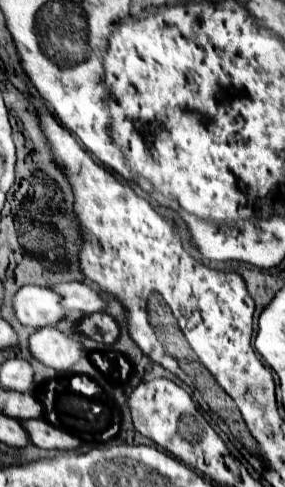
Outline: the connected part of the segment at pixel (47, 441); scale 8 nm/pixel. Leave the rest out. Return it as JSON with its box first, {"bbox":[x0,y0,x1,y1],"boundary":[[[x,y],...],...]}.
{"bbox":[20,419,80,449],"boundary":[[[24,419],[20,421],[22,427],[28,433],[28,439],[32,445],[40,449],[76,449],[80,445],[80,439],[74,435],[66,435],[66,431],[58,431],[44,419]]]}

